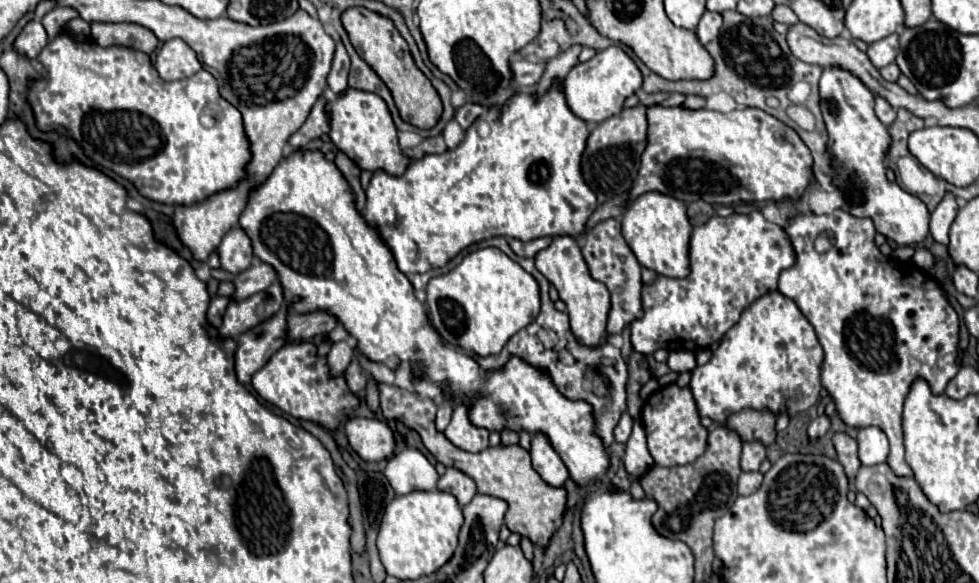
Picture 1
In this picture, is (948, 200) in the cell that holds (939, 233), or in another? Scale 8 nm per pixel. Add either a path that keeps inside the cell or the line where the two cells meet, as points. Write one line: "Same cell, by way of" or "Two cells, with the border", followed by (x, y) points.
Same cell, by way of (946, 221)

